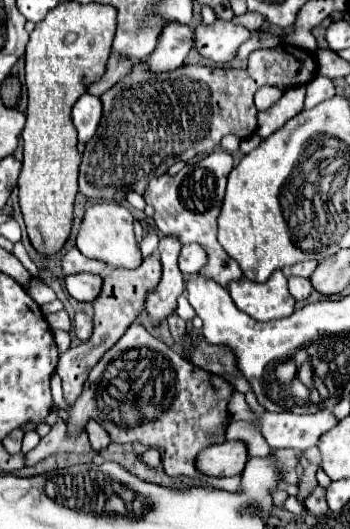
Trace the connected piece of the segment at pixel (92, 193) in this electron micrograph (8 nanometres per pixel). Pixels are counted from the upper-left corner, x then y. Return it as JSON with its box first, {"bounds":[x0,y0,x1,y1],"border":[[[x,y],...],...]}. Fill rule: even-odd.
{"bounds":[79,45,317,201],"border":[[[291,45],[253,51],[247,69],[183,65],[169,73],[149,73],[143,67],[143,63],[137,63],[119,85],[113,85],[101,95],[103,117],[95,137],[83,151],[79,173],[79,191],[89,199],[121,201],[129,191],[143,195],[147,181],[167,173],[173,163],[211,153],[221,137],[229,133],[241,139],[253,135],[257,131],[253,95],[261,87],[273,85],[285,91],[293,85],[305,85],[317,73],[315,57]]]}

